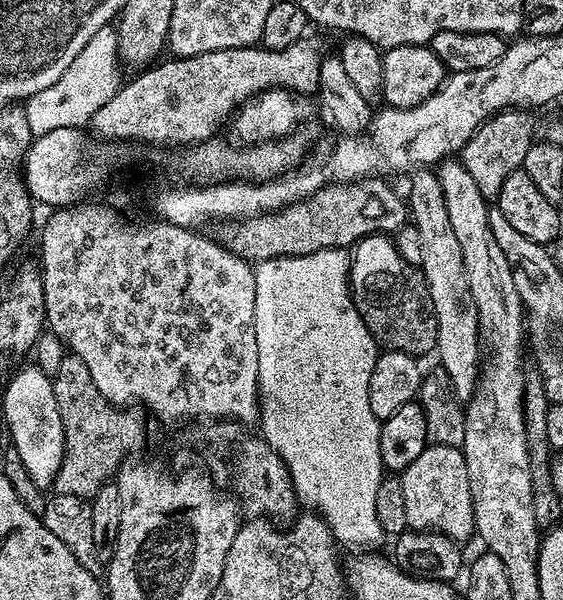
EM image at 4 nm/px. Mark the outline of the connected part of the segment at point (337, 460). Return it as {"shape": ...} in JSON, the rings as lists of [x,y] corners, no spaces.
{"shape":[[[348,249],[320,250],[314,254],[303,256],[287,256],[272,258],[255,266],[255,340],[259,344],[259,429],[260,437],[265,439],[269,449],[281,457],[291,480],[297,501],[306,511],[322,518],[333,532],[334,539],[342,547],[361,546],[357,548],[373,548],[383,538],[379,528],[379,516],[375,516],[375,495],[379,492],[379,484],[383,477],[381,453],[379,452],[379,436],[382,421],[371,412],[368,385],[371,372],[375,368],[379,355],[379,347],[371,336],[367,324],[353,307],[353,295],[349,284],[349,263],[351,254]]]}

